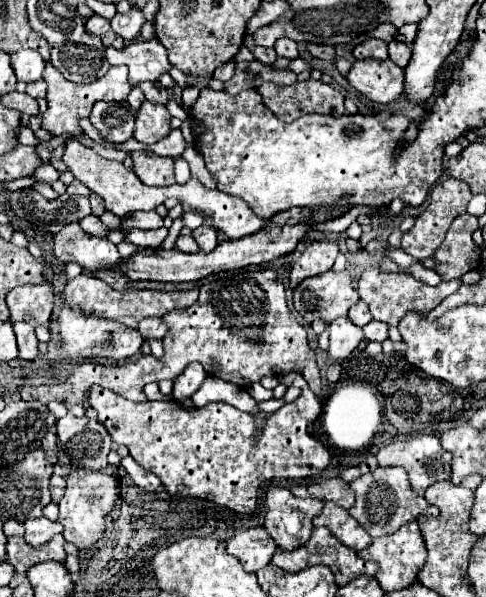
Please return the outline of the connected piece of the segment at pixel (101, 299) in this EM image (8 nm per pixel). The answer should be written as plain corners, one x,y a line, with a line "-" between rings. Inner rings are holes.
81,273
79,277
71,279
65,287
65,303
69,307
79,307
83,313
93,313
93,315
101,315
105,319
113,319
119,321
127,327
137,327
137,323
145,317
163,317
169,311
175,309
187,309
193,303
197,303
199,297
199,289
191,289
191,291
173,291
173,293
165,293
165,291
115,291
109,285
105,285
101,279
93,277
91,273

